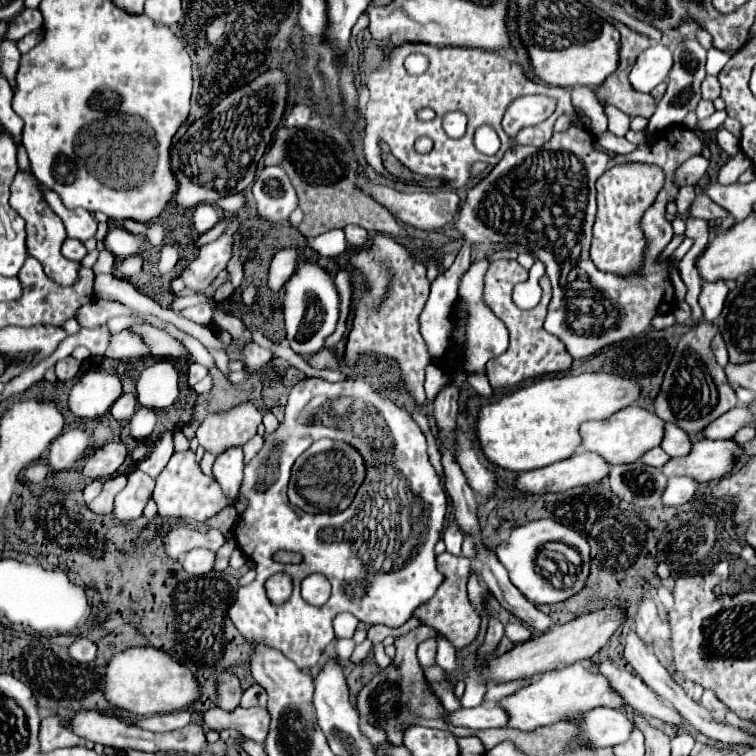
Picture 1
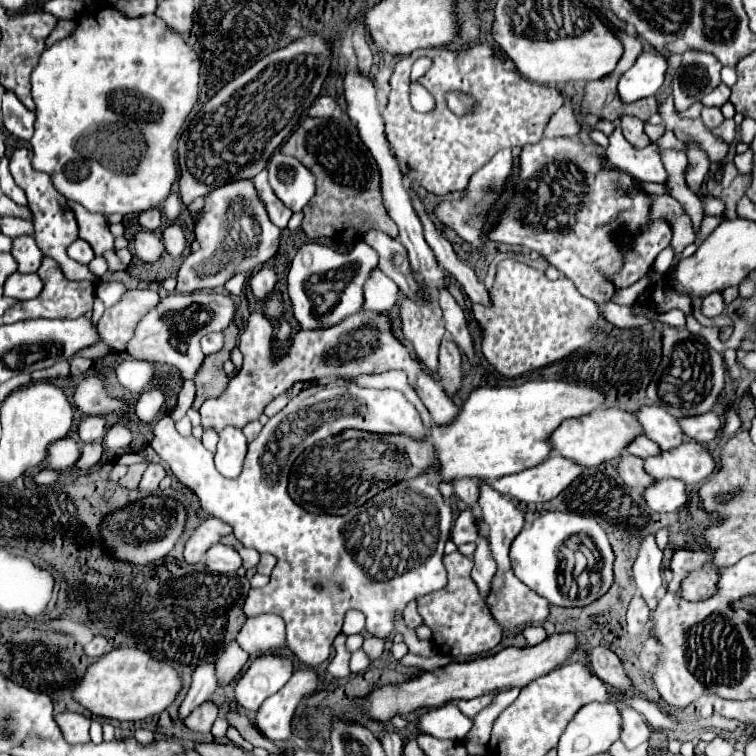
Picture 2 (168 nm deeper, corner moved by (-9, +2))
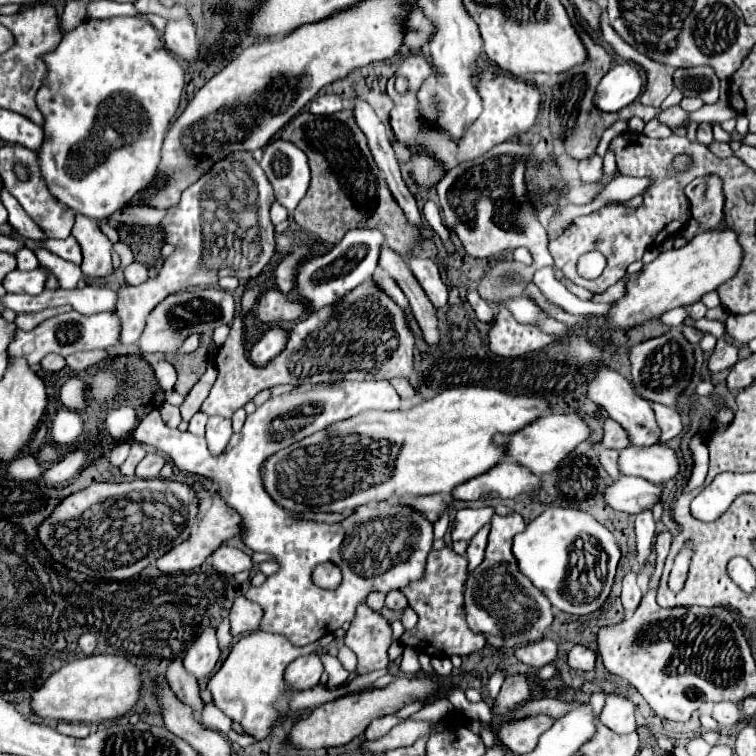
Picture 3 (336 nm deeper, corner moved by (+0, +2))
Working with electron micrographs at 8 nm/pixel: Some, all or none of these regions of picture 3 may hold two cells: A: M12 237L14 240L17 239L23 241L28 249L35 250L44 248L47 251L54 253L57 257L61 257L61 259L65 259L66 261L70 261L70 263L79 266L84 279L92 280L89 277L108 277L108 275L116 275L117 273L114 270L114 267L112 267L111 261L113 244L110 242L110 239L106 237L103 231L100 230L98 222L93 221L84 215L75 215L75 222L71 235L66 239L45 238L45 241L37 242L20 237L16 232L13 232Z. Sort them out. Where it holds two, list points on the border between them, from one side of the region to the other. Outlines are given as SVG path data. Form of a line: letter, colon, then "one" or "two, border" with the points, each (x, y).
A: two, border (72, 234), (79, 244), (82, 255), (79, 266)

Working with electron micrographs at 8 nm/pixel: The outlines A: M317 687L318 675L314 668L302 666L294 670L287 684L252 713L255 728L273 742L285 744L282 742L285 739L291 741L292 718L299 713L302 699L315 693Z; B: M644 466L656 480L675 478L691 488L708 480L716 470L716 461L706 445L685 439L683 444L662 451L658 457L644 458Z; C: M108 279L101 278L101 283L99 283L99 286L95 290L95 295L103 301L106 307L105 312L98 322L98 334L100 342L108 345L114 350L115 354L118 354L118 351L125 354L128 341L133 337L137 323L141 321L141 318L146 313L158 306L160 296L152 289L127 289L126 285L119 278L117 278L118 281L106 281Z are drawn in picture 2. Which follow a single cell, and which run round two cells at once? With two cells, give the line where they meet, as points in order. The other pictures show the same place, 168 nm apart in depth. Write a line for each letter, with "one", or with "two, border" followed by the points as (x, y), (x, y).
A: one
B: one
C: two, border (130, 290), (115, 304), (106, 308)

